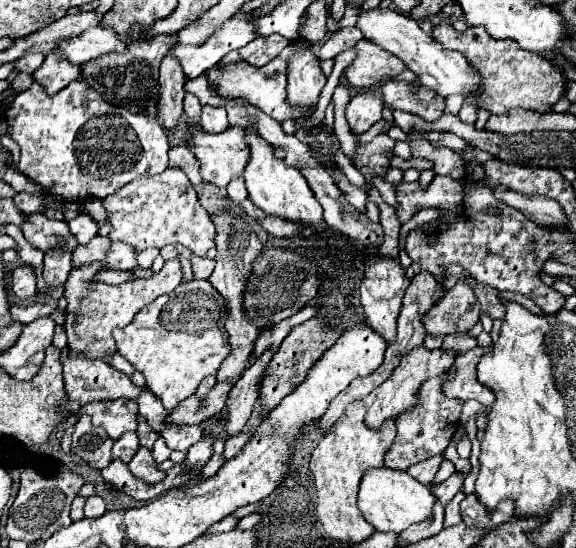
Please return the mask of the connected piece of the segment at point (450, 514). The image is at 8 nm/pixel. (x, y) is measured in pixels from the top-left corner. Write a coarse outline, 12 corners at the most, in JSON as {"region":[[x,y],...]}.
{"region":[[460,489],[452,503],[446,505],[444,527],[458,525],[460,503],[467,495]]}

